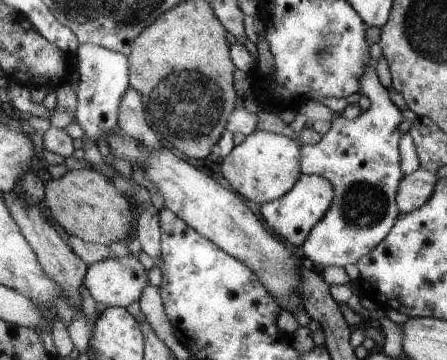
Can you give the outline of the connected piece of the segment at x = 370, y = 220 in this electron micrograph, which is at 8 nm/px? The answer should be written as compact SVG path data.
M370 62L363 71L363 75L360 79L360 91L361 94L365 94L370 101L370 107L362 112L357 118L353 120L346 119L342 115L336 116L331 121L331 129L329 129L328 133L322 135L320 140L315 145L303 145L300 146L301 159L300 159L300 168L303 174L319 174L321 177L325 177L330 182L332 182L332 186L334 189L334 198L332 201L332 207L329 208L329 211L325 217L320 221L319 224L316 225L315 228L309 232L308 239L304 241L304 244L301 247L301 251L303 251L303 257L307 259L311 259L313 263L321 268L327 266L337 266L340 268L344 268L345 265L349 265L349 263L356 264L359 259L361 259L364 255L367 255L372 249L375 249L385 236L390 232L390 229L393 227L394 221L400 216L400 211L396 206L396 193L400 184L401 179L403 179L403 172L401 169L400 162L400 151L398 148L398 141L401 137L400 129L398 128L399 122L403 119L402 110L399 110L391 99L389 98L389 93L387 93L386 89L383 88L380 81L378 80L378 76L376 73L375 63Z

